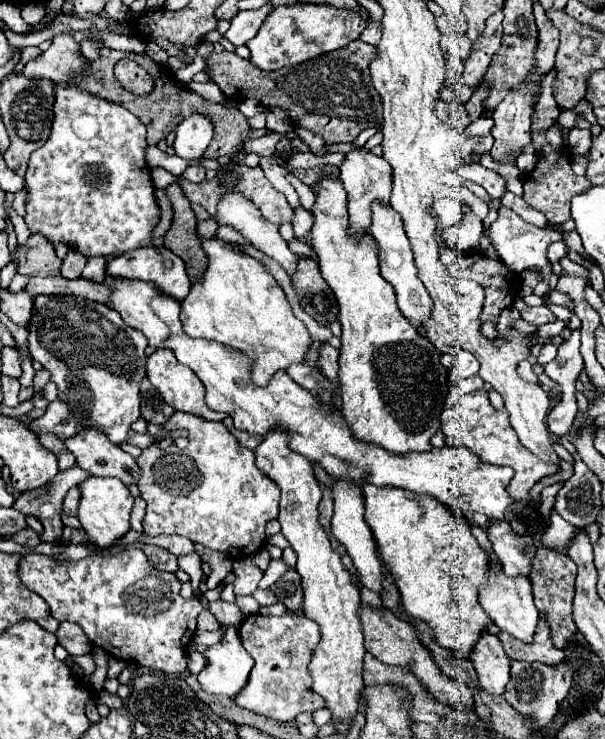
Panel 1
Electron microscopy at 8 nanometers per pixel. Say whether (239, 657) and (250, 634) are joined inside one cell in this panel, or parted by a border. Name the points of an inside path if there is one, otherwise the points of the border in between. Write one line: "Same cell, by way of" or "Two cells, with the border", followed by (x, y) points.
Two cells, with the border (232, 698), (239, 693), (239, 690), (246, 686), (248, 677), (255, 665), (251, 653), (248, 653), (242, 645), (239, 626)

